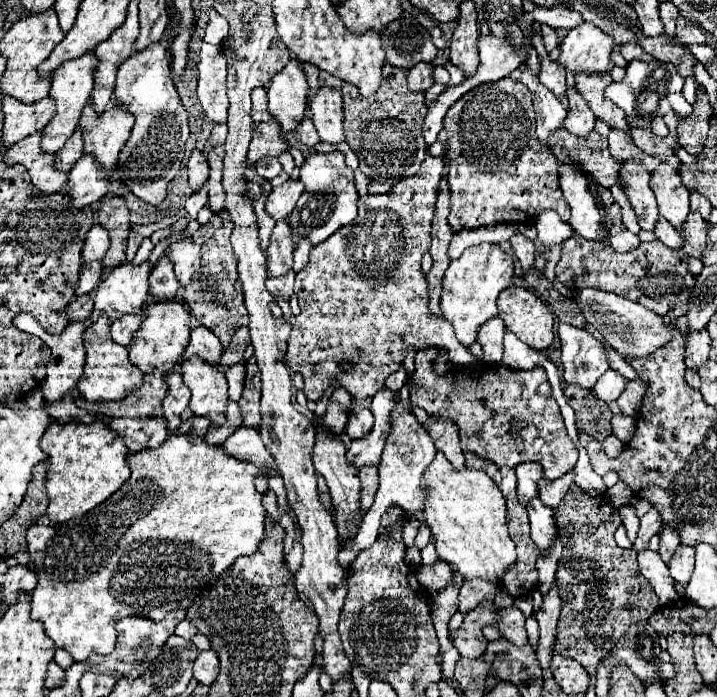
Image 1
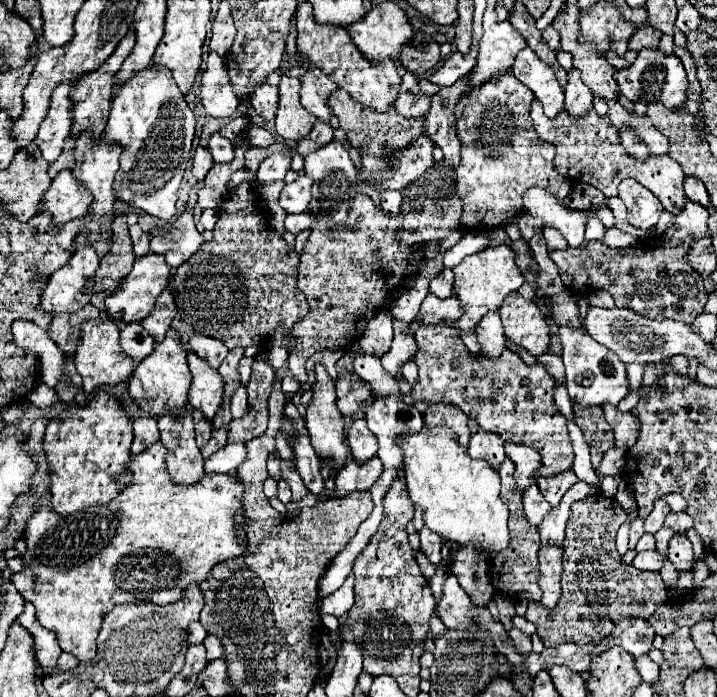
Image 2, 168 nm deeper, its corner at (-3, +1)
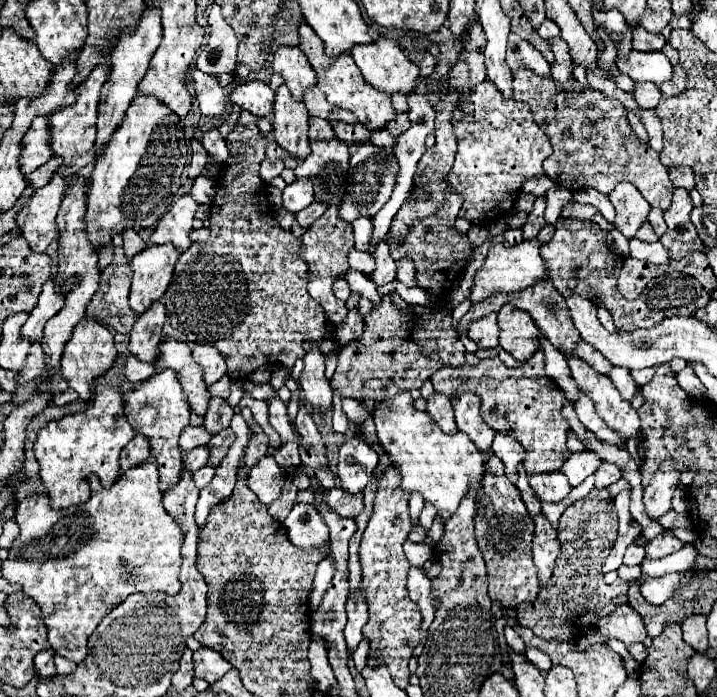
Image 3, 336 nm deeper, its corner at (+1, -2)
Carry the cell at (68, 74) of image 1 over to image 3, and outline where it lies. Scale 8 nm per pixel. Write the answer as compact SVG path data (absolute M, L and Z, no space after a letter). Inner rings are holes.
M36 117L32 121L28 133L22 139L22 153L20 153L20 171L24 175L36 171L40 165L44 165L52 153L48 151L48 125L46 117Z

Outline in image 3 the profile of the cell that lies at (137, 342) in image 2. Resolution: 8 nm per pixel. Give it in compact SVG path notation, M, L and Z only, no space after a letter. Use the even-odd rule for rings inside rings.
M132 355L128 357L128 361L126 361L126 371L124 371L124 375L126 375L128 381L132 381L132 383L142 383L142 381L150 379L154 373L156 373L156 369L154 369L152 363L136 361L136 357L132 357Z

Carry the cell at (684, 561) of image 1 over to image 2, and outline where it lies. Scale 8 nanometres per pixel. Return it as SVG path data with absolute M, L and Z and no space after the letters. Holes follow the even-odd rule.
M674 534L674 538L668 544L668 558L676 566L678 572L688 572L694 562L692 544L684 534Z

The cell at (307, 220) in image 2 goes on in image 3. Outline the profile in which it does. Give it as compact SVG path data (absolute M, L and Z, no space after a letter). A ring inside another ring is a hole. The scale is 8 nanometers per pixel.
M314 201L308 209L304 209L304 211L300 211L300 213L296 213L296 221L306 229L306 227L310 227L324 211L328 209L328 203L322 203L322 201Z

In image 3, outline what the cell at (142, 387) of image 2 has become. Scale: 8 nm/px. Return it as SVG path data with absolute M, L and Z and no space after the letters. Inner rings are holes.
M166 369L162 373L152 375L152 379L136 385L136 389L132 393L128 393L124 413L126 413L126 419L132 425L132 429L138 429L138 433L148 439L152 457L158 465L160 491L166 493L168 489L172 489L176 485L176 481L180 481L182 451L178 447L178 437L190 421L190 407L186 403L180 381L176 381L176 373L172 369Z

